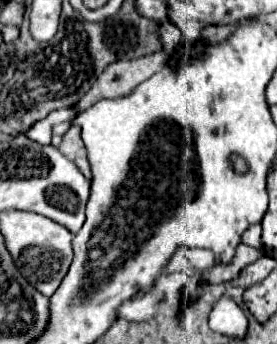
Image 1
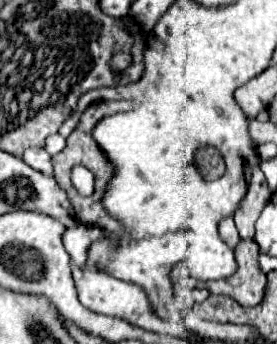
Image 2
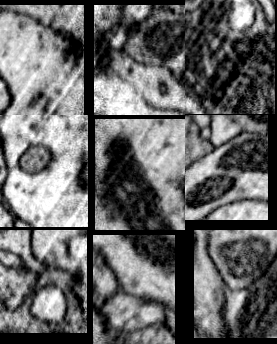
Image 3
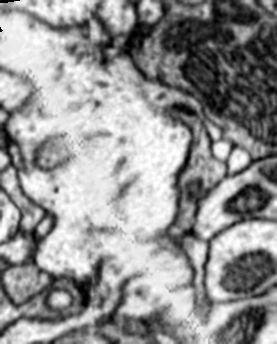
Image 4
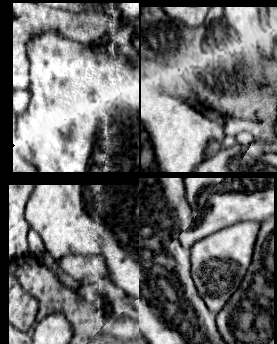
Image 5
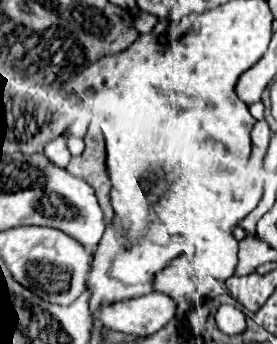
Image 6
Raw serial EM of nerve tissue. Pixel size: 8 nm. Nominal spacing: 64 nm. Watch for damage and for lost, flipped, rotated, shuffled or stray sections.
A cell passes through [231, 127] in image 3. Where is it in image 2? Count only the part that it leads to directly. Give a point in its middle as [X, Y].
[40, 160]

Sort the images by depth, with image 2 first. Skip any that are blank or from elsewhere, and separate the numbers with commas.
2, 4, 6, 3, 1, 5

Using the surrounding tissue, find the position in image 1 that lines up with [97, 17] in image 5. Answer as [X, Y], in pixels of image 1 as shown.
[201, 21]

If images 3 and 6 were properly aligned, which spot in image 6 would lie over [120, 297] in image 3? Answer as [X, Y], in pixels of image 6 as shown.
[160, 296]

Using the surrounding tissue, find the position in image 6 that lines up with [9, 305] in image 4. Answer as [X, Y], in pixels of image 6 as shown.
[258, 308]

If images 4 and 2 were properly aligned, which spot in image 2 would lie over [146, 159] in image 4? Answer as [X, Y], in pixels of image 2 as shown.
[137, 152]

